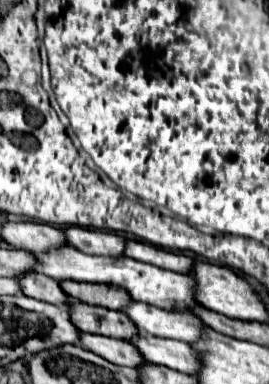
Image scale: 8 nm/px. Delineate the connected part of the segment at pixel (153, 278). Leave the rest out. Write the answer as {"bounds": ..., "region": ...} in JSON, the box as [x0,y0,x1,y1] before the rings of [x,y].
{"bounds":[32,246,194,308],"region":[[[60,246],[48,252],[32,252],[34,266],[32,270],[38,274],[46,274],[54,280],[76,280],[76,282],[92,282],[92,284],[114,284],[124,288],[132,300],[140,300],[158,308],[190,308],[194,302],[192,296],[192,278],[186,274],[176,274],[170,270],[162,270],[158,266],[138,262],[126,256],[90,256],[72,246]]]}

